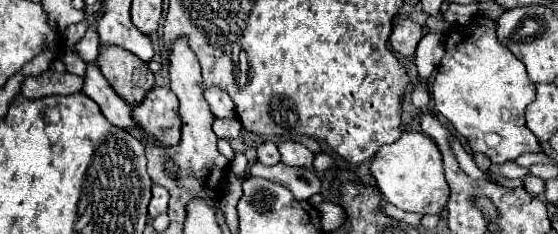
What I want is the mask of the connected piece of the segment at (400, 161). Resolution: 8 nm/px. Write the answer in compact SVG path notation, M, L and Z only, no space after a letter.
M402 132L398 142L382 146L372 160L370 172L384 200L404 212L440 214L450 198L450 188L444 178L442 154L436 142L422 132Z

